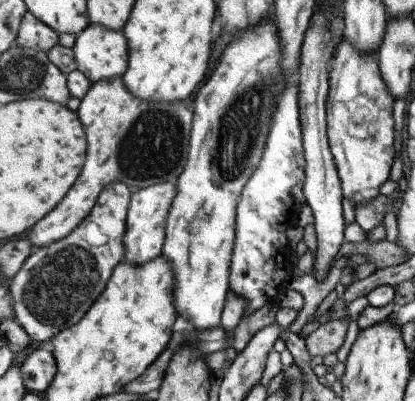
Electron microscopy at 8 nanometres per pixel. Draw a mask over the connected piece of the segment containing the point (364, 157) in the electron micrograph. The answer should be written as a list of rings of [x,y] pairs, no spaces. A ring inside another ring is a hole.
[[[341,39],[334,50],[328,71],[328,92],[326,94],[325,115],[326,134],[333,164],[338,176],[341,196],[363,206],[377,198],[379,186],[388,180],[393,158],[393,118],[391,117],[393,98],[385,90],[375,62],[375,53],[362,55],[347,40]]]

